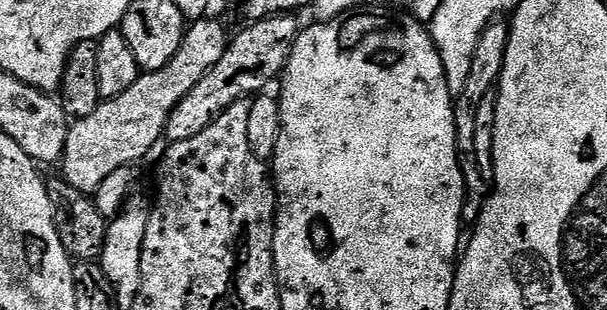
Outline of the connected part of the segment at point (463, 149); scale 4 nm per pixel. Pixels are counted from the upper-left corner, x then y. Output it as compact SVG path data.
M498 19L489 25L479 43L475 47L475 55L471 59L471 72L467 75L467 87L456 94L453 114L455 115L455 131L457 132L457 156L461 158L461 170L467 182L468 196L465 198L464 220L469 223L476 222L481 214L481 208L487 200L487 181L481 172L477 156L475 155L475 115L483 95L494 92L495 86L501 79L503 63L507 59L507 43L509 42L509 25Z

